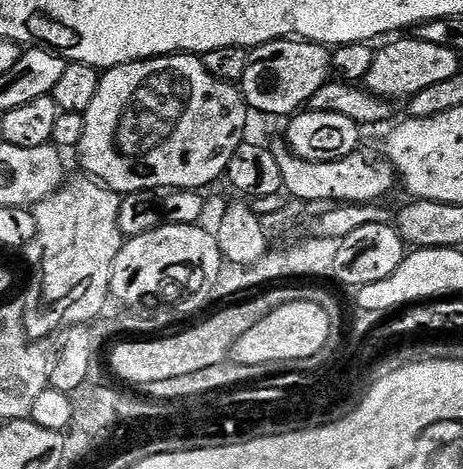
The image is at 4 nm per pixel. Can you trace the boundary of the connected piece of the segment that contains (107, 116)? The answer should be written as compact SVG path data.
M182 53L180 55L160 55L154 59L142 59L139 63L124 63L118 67L108 68L99 81L99 93L95 93L95 101L85 110L85 128L83 141L76 147L75 155L81 158L81 167L86 176L92 177L105 184L106 187L116 191L124 197L140 191L154 191L155 189L179 189L180 191L197 191L205 189L208 183L213 183L217 178L224 176L229 170L229 162L239 149L241 143L246 142L245 126L249 123L250 108L245 102L245 96L232 83L224 83L211 73L207 73L204 58Z

